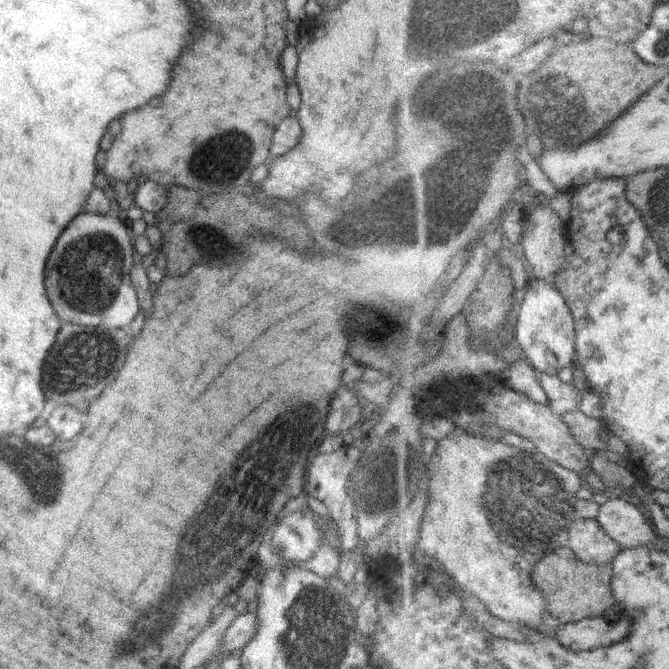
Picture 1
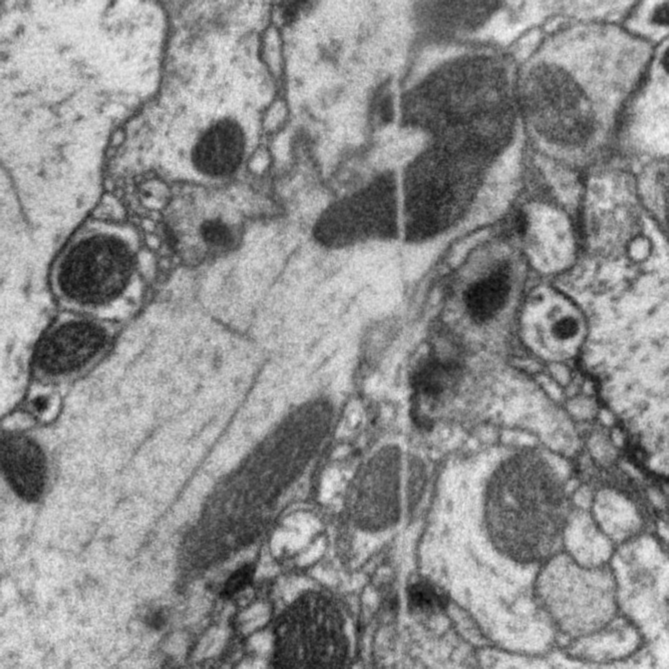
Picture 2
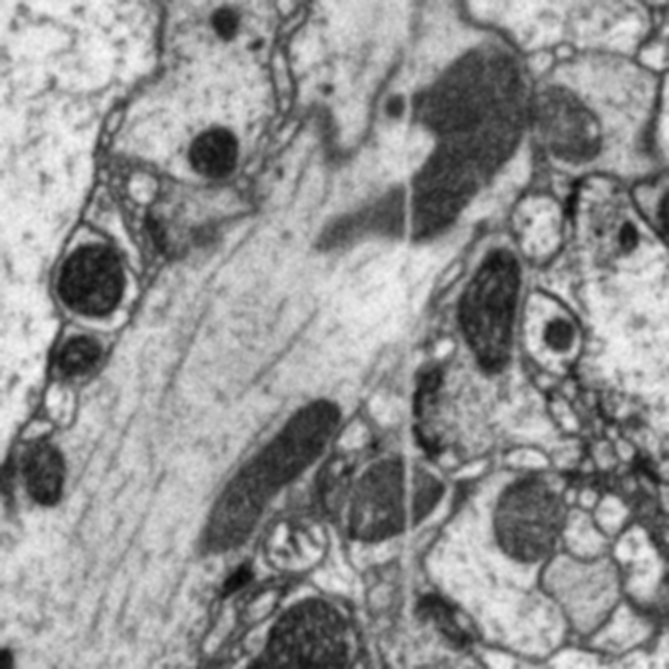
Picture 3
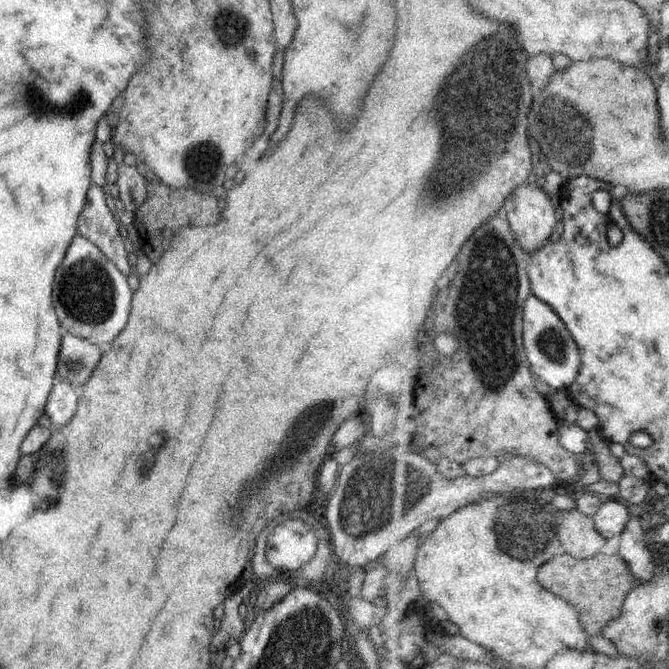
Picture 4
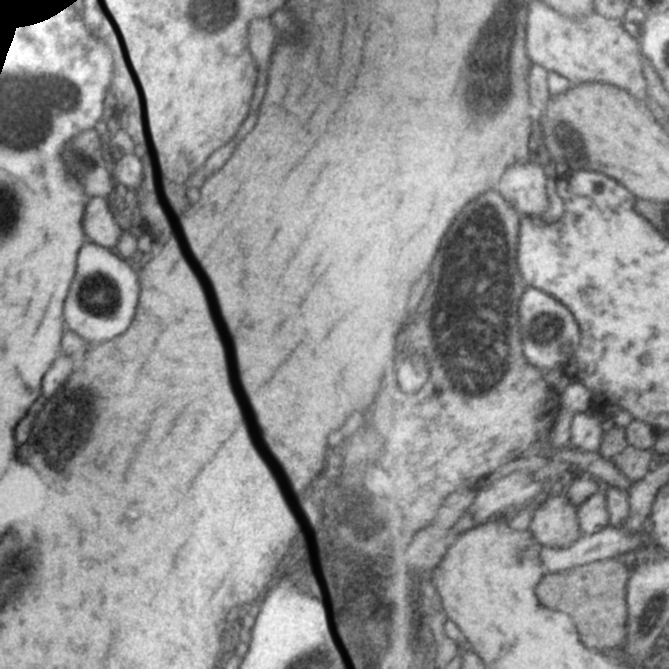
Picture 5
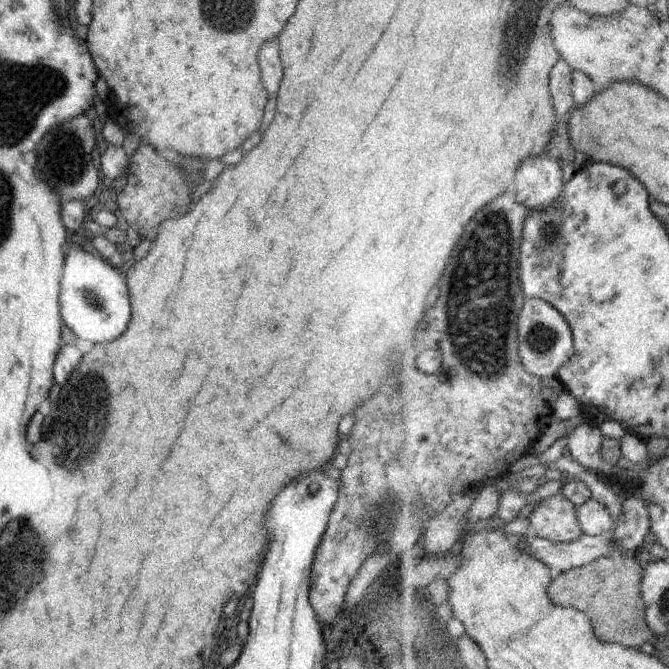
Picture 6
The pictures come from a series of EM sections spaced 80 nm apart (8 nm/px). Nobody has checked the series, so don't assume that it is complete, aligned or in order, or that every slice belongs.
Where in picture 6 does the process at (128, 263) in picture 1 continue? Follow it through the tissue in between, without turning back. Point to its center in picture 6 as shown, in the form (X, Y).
(94, 299)

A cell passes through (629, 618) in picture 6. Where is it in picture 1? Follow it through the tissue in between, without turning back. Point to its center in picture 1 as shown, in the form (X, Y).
(574, 590)

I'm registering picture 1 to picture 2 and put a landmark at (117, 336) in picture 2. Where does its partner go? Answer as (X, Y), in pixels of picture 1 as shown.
(123, 346)

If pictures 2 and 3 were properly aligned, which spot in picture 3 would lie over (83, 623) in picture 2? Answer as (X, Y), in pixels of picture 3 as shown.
(96, 620)

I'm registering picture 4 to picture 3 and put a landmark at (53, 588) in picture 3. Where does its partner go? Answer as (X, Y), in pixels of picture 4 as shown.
(52, 597)

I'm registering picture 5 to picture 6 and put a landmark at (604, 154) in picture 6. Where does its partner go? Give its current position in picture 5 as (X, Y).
(588, 158)

